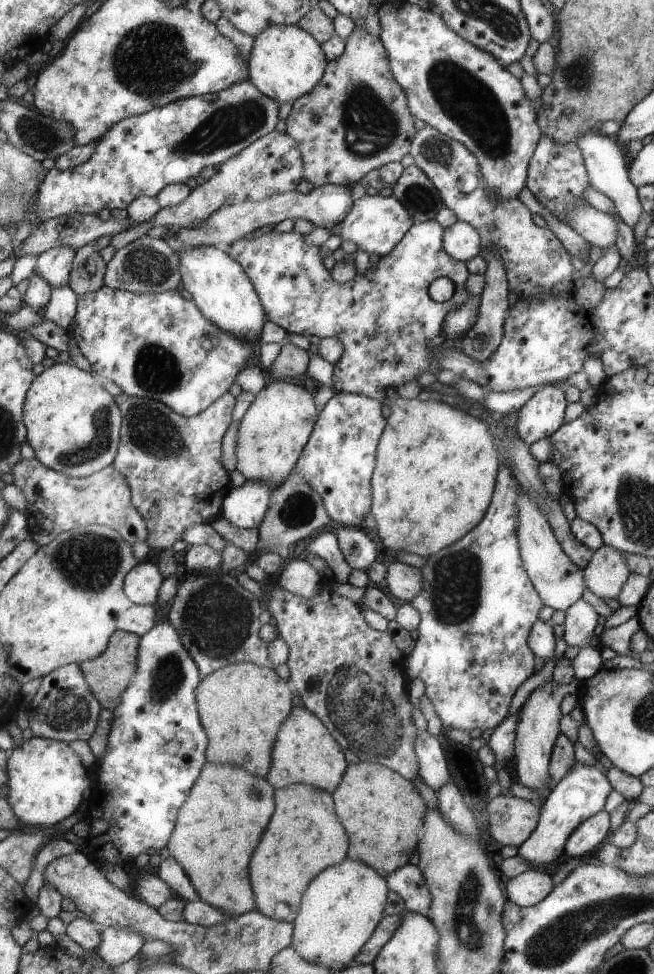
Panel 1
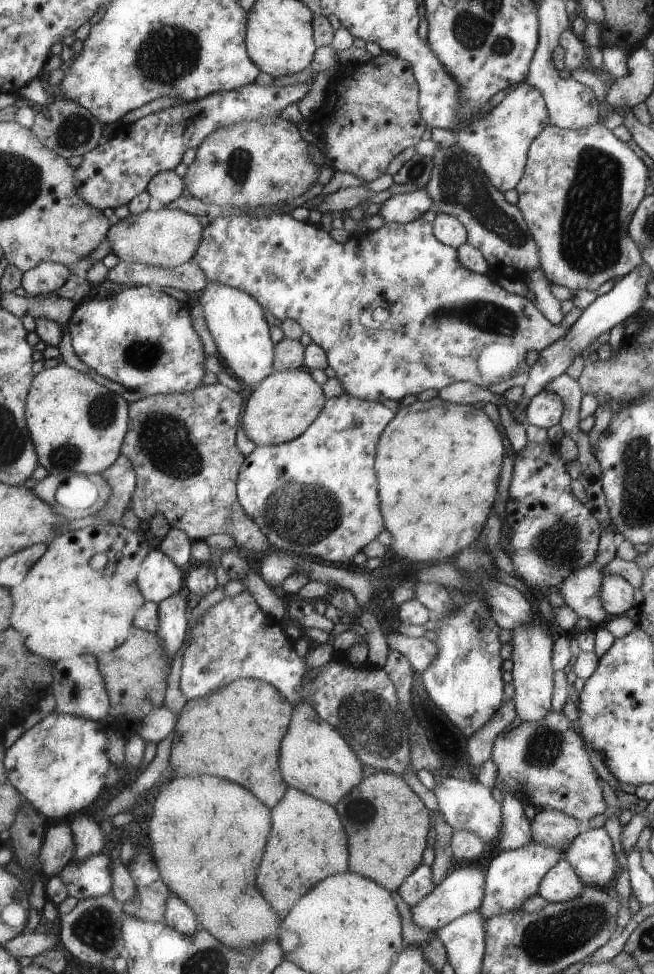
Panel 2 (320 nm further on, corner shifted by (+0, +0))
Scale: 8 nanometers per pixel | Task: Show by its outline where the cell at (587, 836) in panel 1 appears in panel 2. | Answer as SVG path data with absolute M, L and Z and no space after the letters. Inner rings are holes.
M584 827L569 844L562 859L573 868L583 885L607 886L615 878L615 850L603 828Z

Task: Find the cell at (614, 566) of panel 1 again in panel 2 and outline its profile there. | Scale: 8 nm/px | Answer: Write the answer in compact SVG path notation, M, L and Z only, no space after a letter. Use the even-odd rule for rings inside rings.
M603 576L600 587L600 600L605 613L611 616L624 615L633 605L633 586L619 576Z

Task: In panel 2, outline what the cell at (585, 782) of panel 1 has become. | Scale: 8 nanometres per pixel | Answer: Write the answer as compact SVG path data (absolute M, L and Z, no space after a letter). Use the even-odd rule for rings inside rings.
M527 842L525 846L514 850L499 852L487 866L484 875L484 899L478 912L485 920L501 914L522 908L527 898L537 895L540 881L562 859L563 852L559 848L551 848L545 844Z

